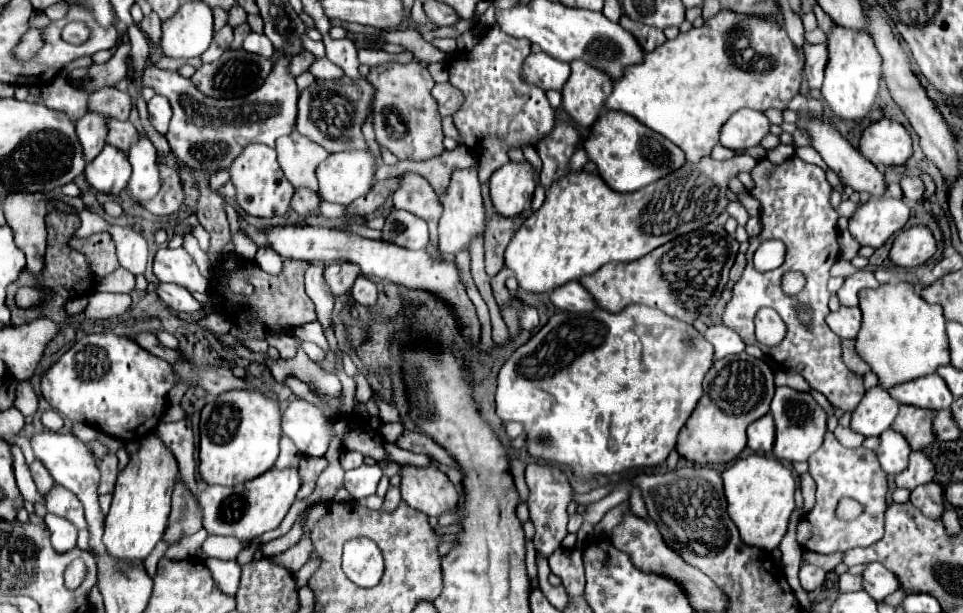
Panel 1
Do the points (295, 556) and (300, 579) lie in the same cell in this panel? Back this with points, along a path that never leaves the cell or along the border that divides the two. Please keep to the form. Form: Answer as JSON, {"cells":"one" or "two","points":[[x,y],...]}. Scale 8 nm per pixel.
{"cells":"two","points":[[293,574],[296,574],[303,567],[303,564],[306,564],[308,562],[308,559],[310,558],[310,555],[312,553]]}

